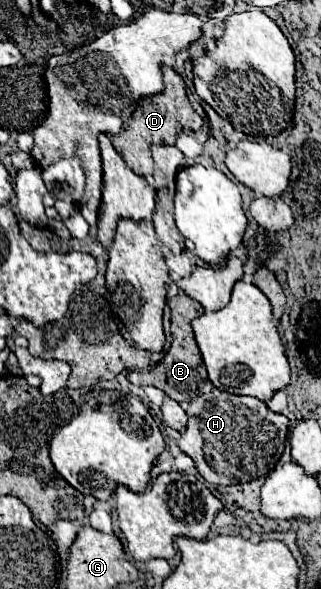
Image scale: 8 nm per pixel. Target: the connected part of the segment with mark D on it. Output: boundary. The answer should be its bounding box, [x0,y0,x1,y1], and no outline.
[110,34,210,176]

